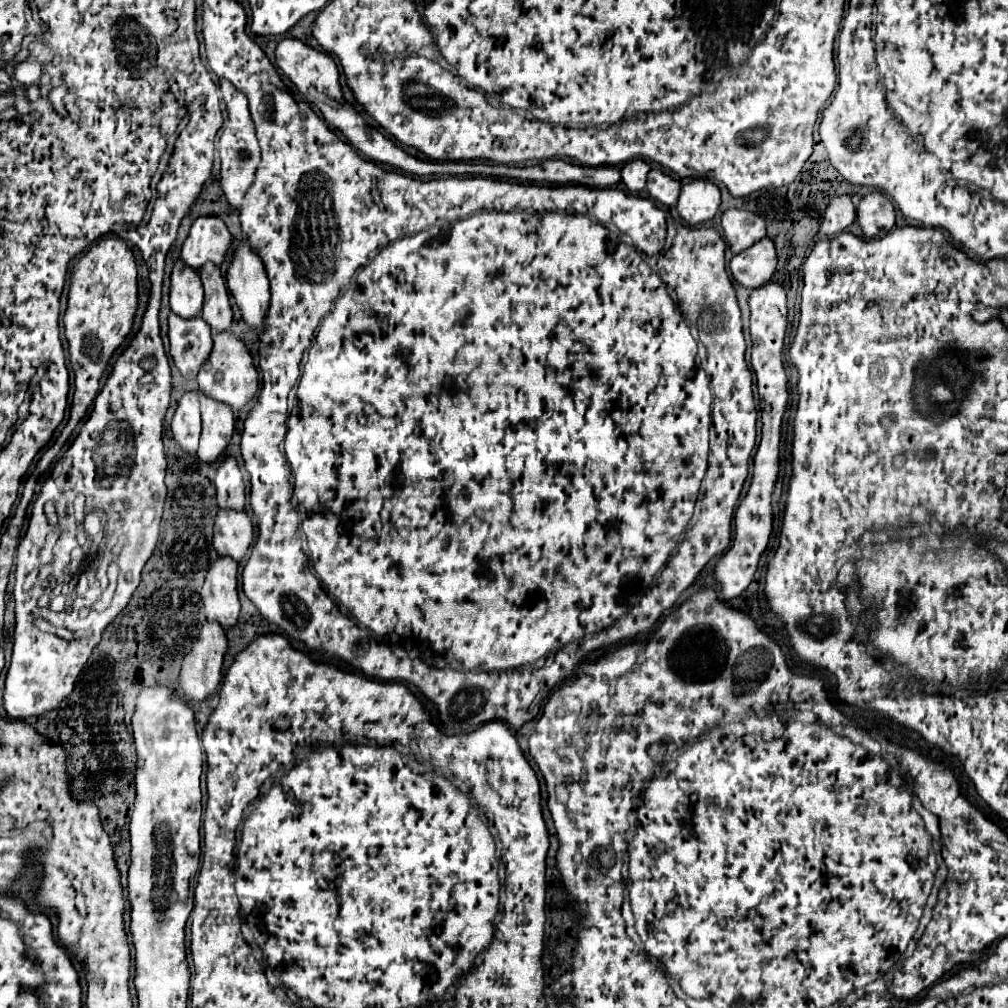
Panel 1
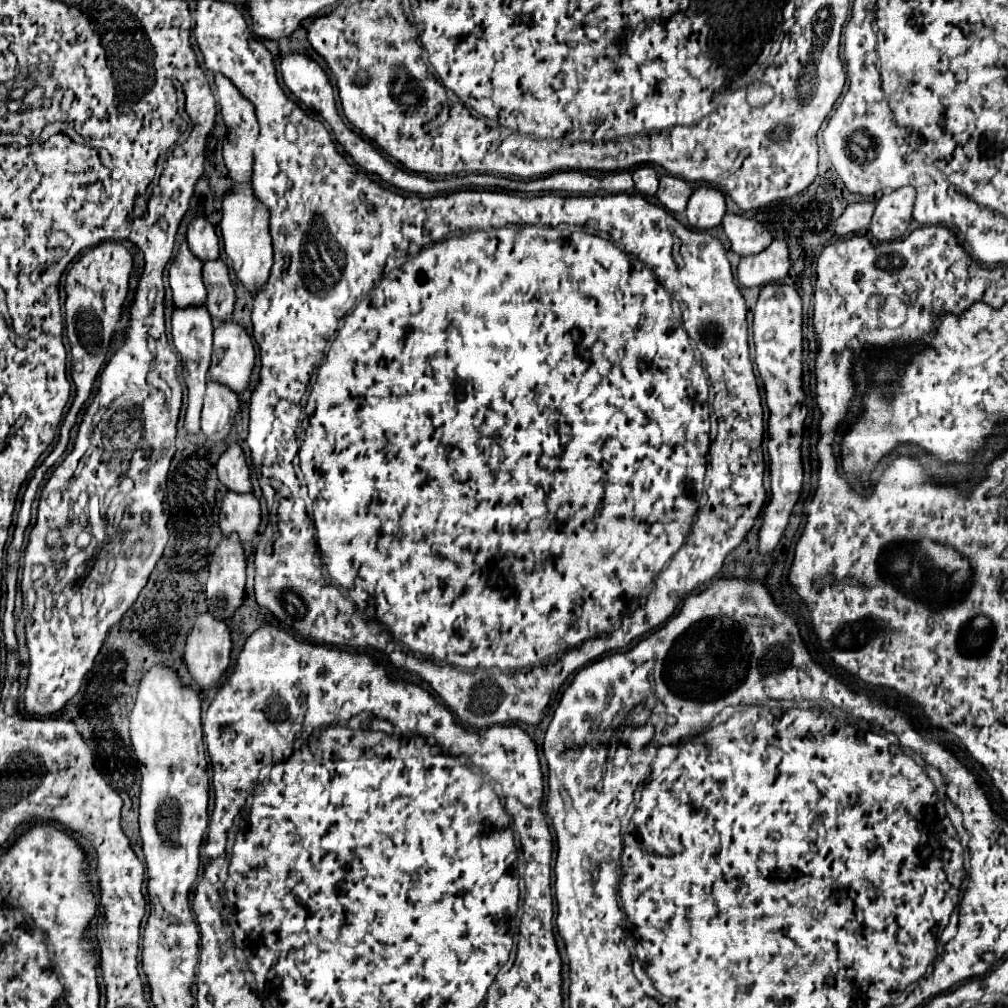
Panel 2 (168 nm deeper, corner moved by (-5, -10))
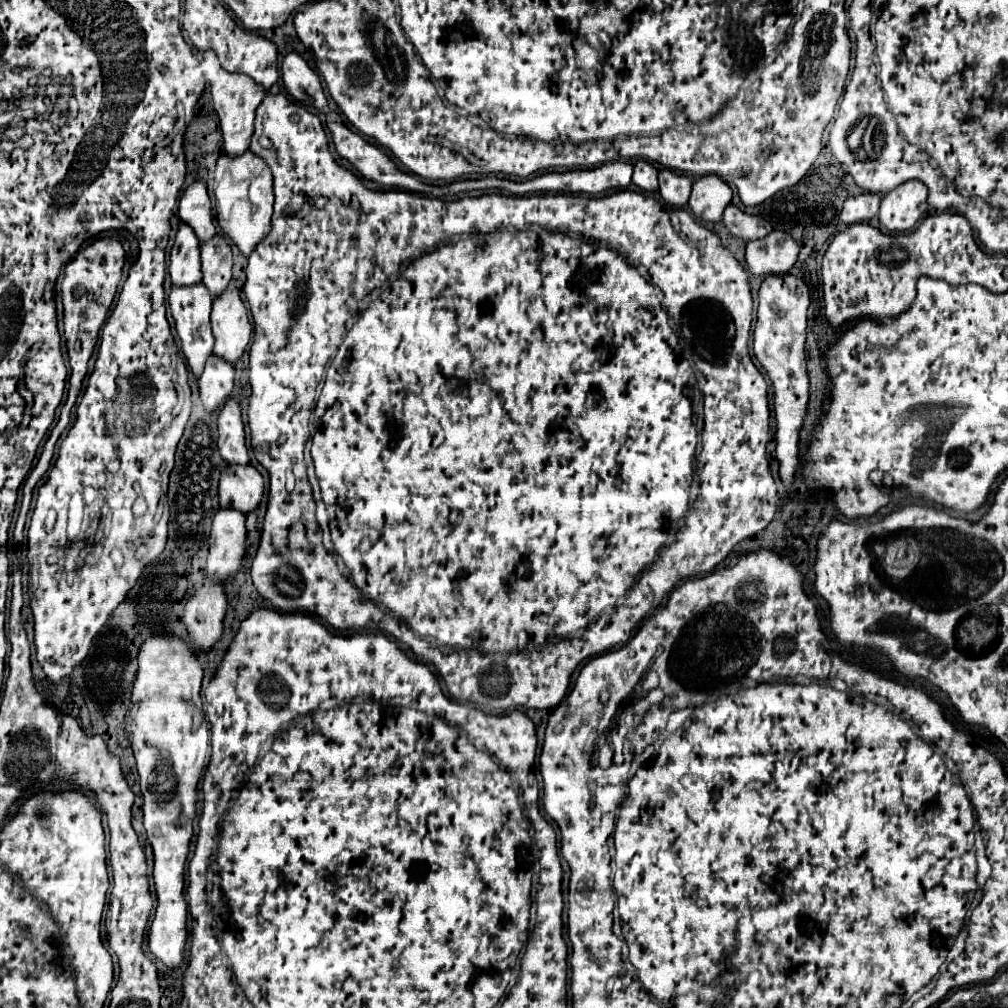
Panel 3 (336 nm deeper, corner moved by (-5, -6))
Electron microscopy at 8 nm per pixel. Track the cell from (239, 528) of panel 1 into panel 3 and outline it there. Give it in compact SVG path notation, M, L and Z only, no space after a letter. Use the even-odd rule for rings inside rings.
M228 465L220 473L220 505L242 513L254 511L264 495L264 479L252 465Z

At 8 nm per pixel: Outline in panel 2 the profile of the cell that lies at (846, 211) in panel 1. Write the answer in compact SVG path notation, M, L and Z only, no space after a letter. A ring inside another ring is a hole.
M872 201L848 205L846 211L836 221L836 235L838 237L848 237L848 235L854 235L854 233L860 233L860 231L868 229L872 213L874 213L874 203Z

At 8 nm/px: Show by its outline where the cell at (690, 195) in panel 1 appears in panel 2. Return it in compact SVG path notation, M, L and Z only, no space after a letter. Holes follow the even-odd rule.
M698 187L686 207L688 223L694 229L712 229L716 227L726 213L724 195L718 189L710 187Z

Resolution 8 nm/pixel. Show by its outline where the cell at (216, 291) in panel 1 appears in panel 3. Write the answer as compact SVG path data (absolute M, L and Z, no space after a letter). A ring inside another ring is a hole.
M222 235L202 243L202 283L210 289L212 297L228 289L232 281L232 247Z

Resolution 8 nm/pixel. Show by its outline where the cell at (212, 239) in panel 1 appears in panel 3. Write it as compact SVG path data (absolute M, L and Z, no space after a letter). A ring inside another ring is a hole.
M194 181L184 189L178 203L178 215L184 223L188 223L194 229L196 237L202 243L214 237L216 227L212 221L212 203L204 181Z

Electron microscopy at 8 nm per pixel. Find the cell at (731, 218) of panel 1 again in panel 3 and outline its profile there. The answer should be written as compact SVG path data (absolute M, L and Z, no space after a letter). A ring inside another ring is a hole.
M728 205L724 211L724 223L728 231L744 241L766 237L772 231L772 225L758 215L748 215L740 211L736 205Z

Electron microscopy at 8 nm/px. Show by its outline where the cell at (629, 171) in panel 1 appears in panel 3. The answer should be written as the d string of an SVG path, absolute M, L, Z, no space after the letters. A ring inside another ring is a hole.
M644 159L636 161L632 183L644 191L656 191L658 189L658 169Z

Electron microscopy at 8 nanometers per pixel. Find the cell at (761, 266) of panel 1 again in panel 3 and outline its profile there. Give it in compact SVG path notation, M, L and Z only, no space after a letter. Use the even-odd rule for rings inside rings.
M772 231L762 239L746 243L746 263L754 275L788 273L796 259L800 247L786 231Z

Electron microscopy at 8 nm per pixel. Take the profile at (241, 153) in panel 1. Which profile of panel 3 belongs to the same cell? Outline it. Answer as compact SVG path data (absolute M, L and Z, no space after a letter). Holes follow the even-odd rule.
M204 51L202 61L206 61L206 63L202 63L202 69L204 69L206 79L210 83L214 109L220 117L224 149L232 157L242 155L250 147L250 139L252 139L252 131L254 131L254 111L262 103L262 99L266 97L266 89L242 73L228 73L226 69L222 69L214 51Z

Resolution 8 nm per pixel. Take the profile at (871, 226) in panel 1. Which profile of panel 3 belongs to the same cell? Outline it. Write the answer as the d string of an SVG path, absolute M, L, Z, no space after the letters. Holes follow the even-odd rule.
M906 181L882 199L878 219L892 233L908 231L928 211L926 199L928 189L922 181Z

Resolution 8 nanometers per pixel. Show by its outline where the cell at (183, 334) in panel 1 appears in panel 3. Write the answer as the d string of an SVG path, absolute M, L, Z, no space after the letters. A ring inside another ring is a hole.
M194 283L194 287L172 285L172 291L170 291L168 299L170 299L172 317L176 321L178 337L182 341L182 351L184 351L184 355L188 359L188 365L190 365L194 377L198 379L202 369L204 369L204 361L212 353L212 345L214 345L214 337L212 337L212 329L210 329L212 295L210 295L210 291L206 291L204 283Z

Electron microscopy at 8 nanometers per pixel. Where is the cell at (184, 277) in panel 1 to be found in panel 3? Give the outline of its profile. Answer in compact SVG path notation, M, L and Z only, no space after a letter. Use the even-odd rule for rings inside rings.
M178 225L178 233L170 251L170 277L174 285L194 285L202 279L200 273L200 241L190 225Z

